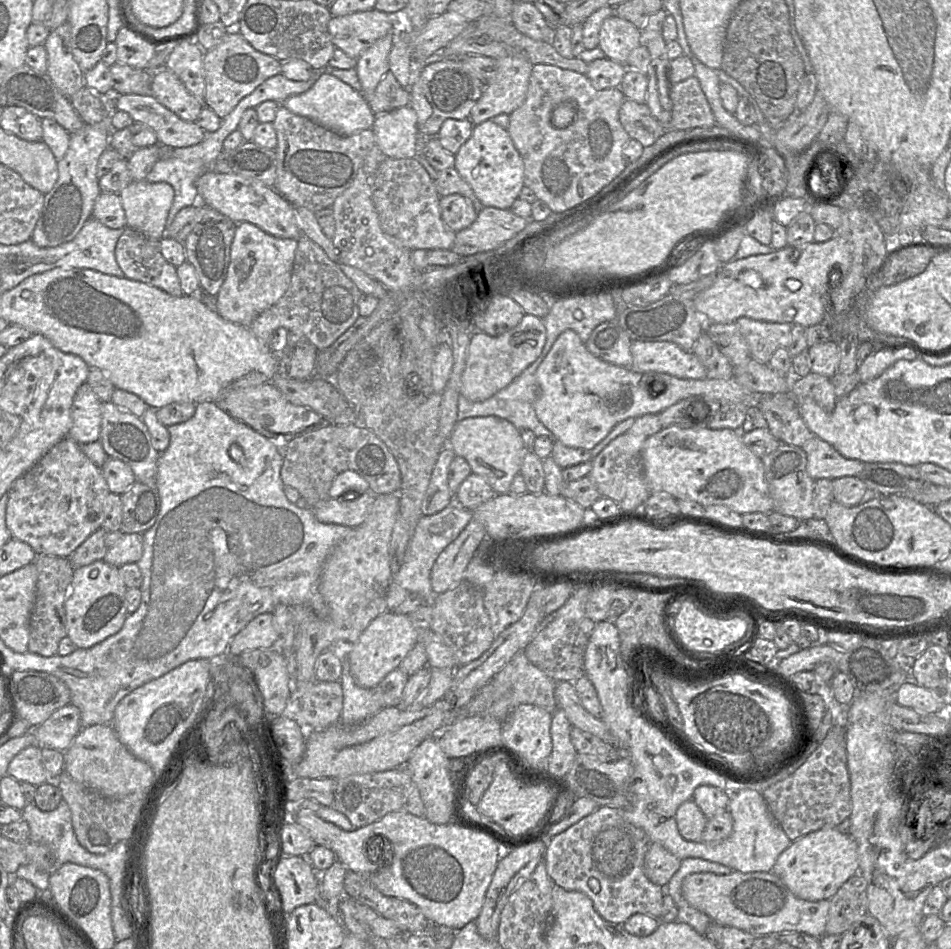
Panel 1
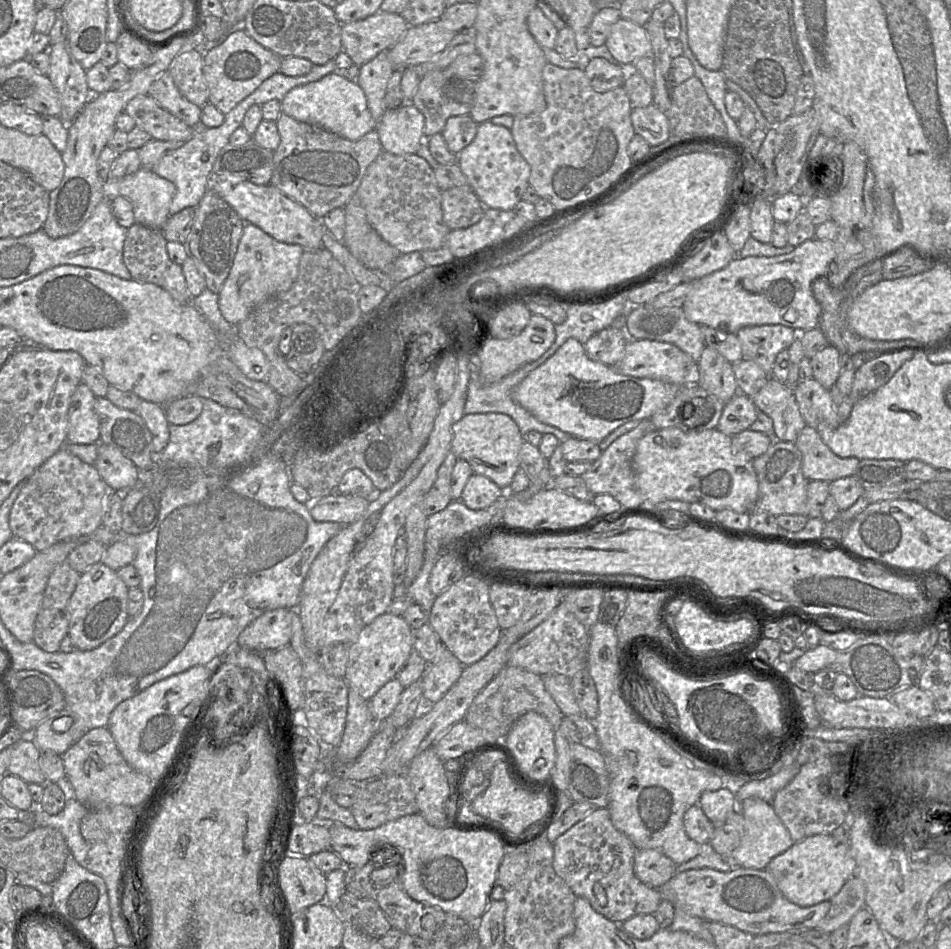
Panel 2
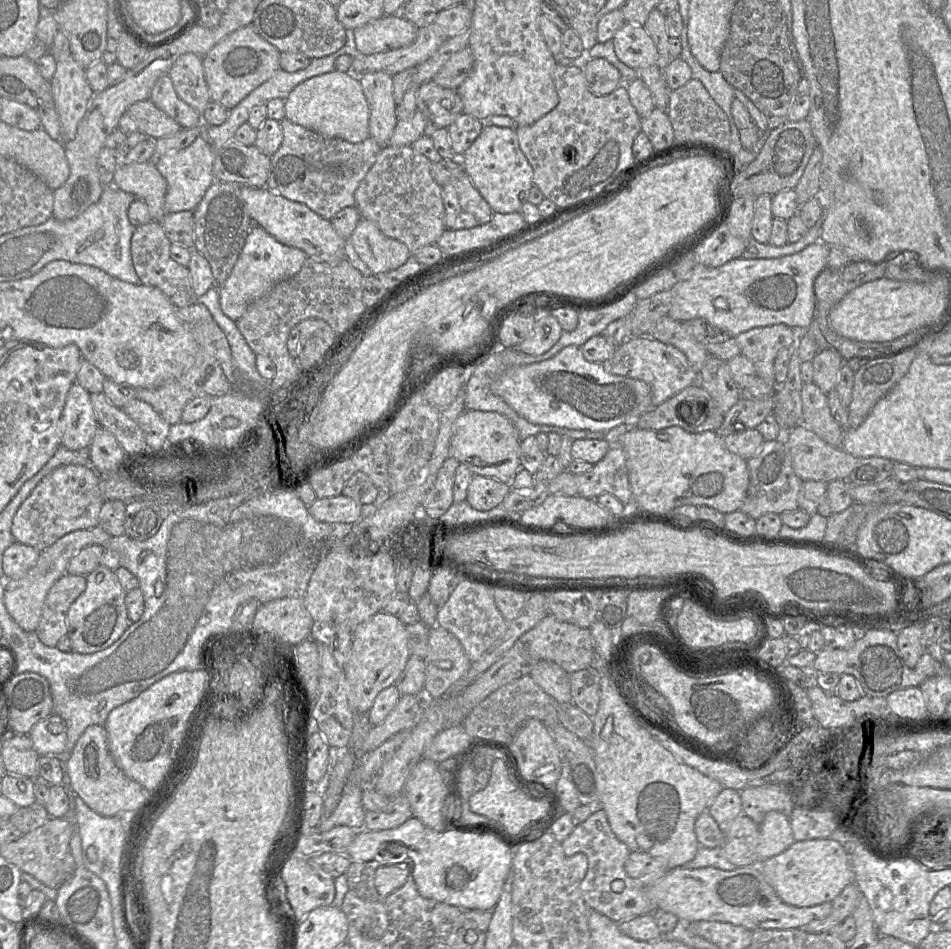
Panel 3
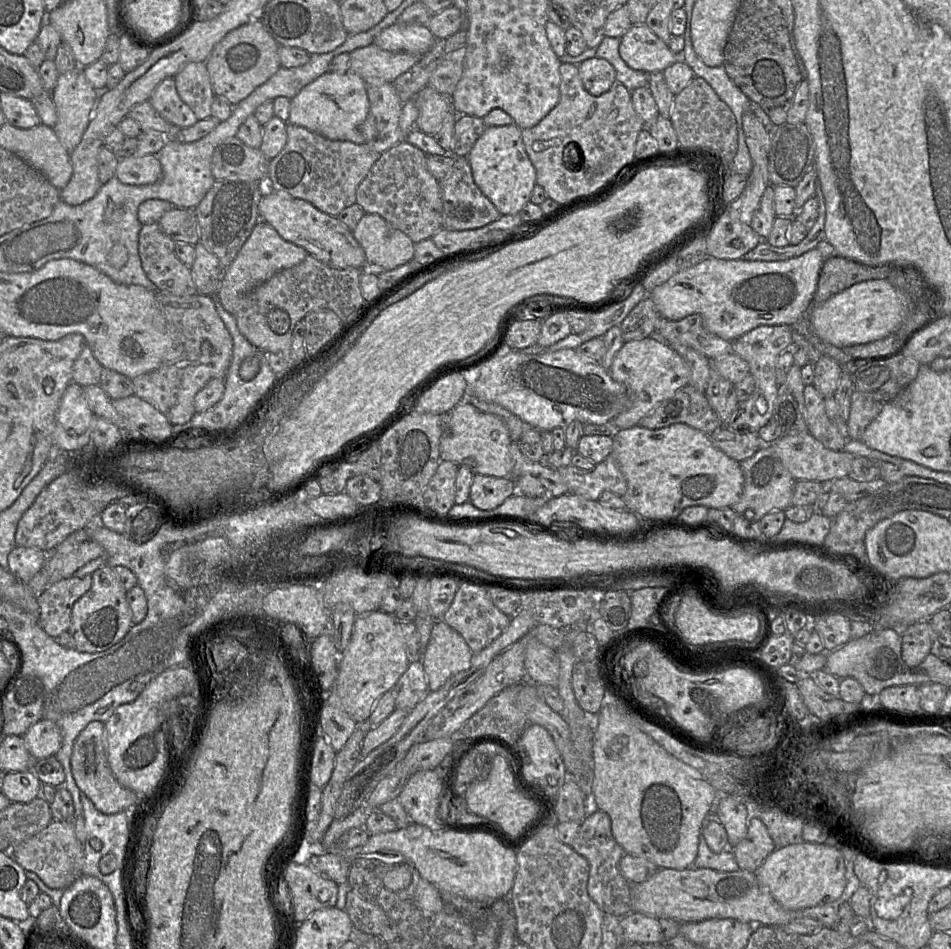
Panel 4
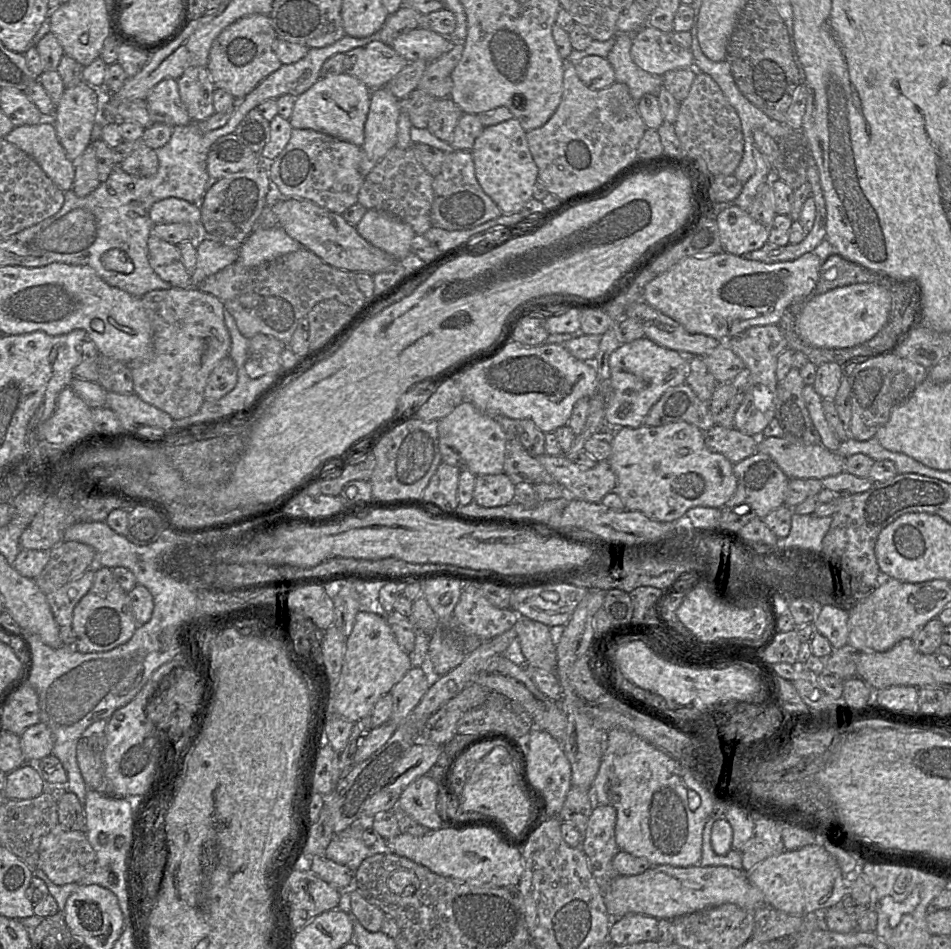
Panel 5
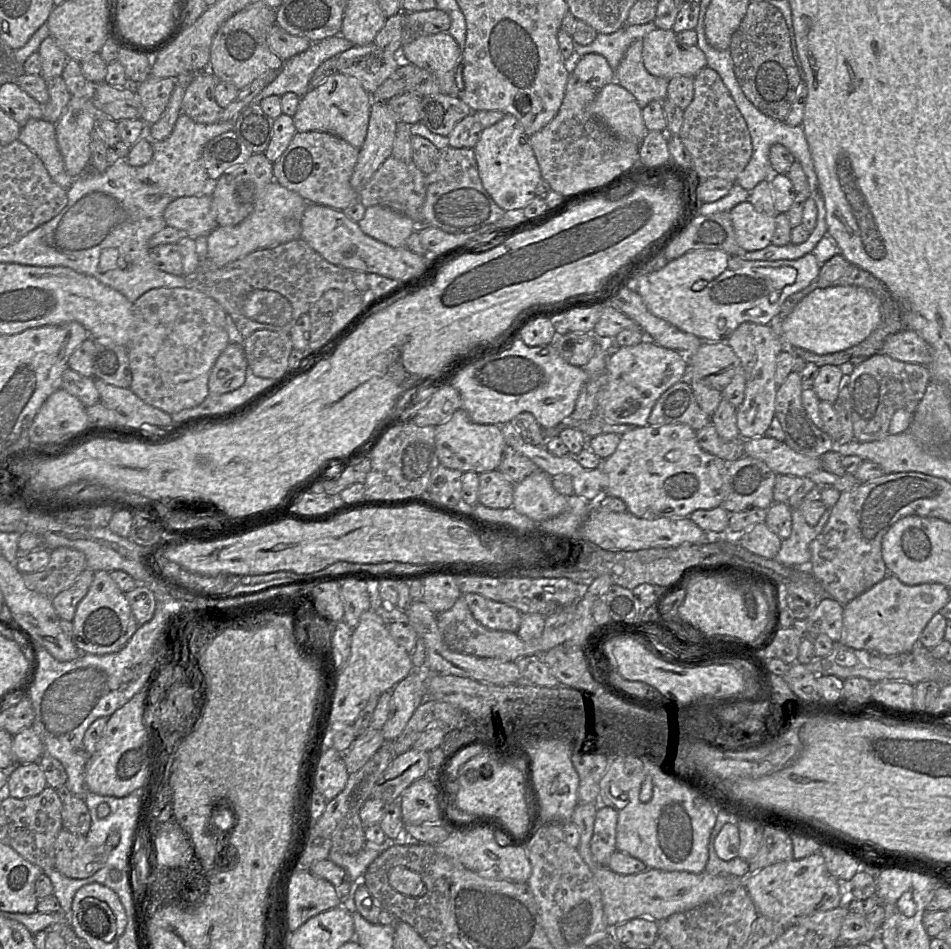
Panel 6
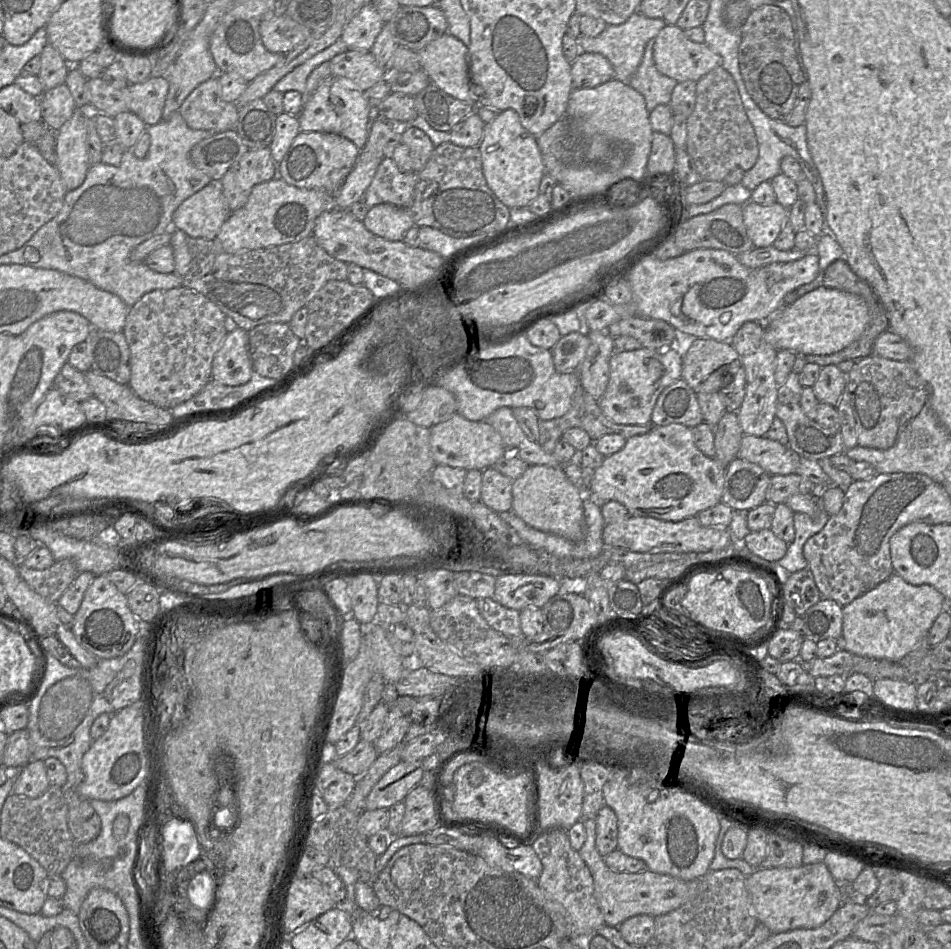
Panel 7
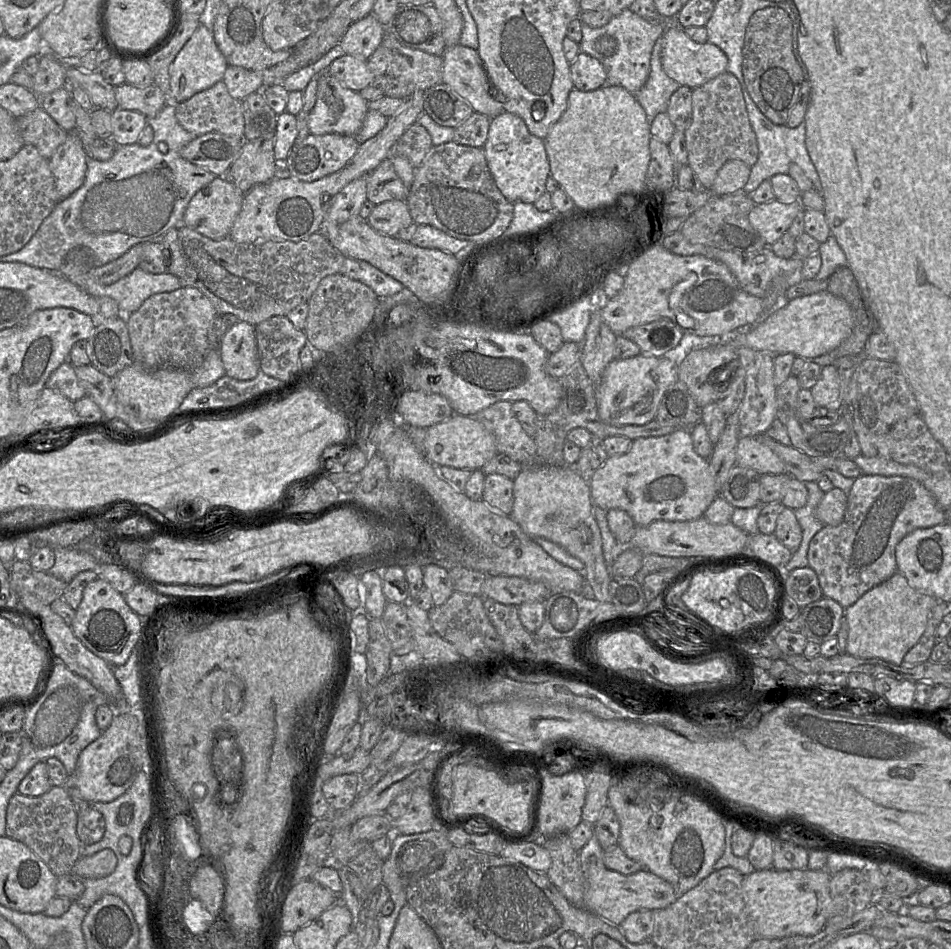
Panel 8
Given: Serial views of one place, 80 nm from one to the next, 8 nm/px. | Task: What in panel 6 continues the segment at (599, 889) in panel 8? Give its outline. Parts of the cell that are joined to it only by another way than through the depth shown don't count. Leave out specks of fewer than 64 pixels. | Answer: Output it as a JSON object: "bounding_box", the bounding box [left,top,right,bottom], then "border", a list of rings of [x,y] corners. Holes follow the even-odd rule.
{"bounding_box":[571,803,744,928],"border":[[[598,803],[578,804],[571,816],[580,834],[578,853],[591,870],[600,889],[604,919],[608,928],[627,922],[634,918],[648,917],[657,922],[669,916],[703,905],[722,893],[732,891],[742,885],[744,879],[730,875],[711,875],[705,871],[699,874],[690,872],[668,872],[658,869],[647,869],[632,875],[620,875],[594,861],[590,842],[593,835],[594,822]]]}

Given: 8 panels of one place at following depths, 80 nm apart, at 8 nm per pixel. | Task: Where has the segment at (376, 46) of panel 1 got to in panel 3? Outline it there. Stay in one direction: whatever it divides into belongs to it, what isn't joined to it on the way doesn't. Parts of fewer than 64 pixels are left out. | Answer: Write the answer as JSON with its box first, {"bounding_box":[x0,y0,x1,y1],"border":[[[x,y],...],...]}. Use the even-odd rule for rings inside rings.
{"bounding_box":[360,72,397,146],"border":[[[384,72],[360,75],[369,106],[369,133],[379,145],[386,146],[397,124],[397,105],[393,98],[392,76]]]}

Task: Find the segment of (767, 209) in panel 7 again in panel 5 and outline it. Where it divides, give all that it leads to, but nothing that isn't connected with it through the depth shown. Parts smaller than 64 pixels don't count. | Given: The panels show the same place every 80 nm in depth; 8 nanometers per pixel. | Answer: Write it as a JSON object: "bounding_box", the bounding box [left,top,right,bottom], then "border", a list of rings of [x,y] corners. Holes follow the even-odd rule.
{"bounding_box":[715,205,769,256],"border":[[[736,205],[715,217],[722,252],[742,256],[758,250],[768,242],[769,229],[751,218],[747,211]]]}

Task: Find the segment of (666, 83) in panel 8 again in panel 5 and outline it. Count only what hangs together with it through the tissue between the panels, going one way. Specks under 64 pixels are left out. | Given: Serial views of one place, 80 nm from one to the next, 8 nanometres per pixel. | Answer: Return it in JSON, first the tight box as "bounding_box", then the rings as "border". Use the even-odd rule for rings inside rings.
{"bounding_box":[606,33,663,101],"border":[[[617,33],[614,39],[606,59],[613,67],[616,82],[627,85],[635,101],[645,94],[657,94],[663,86],[663,78],[644,71],[634,63],[631,58],[633,34]]]}

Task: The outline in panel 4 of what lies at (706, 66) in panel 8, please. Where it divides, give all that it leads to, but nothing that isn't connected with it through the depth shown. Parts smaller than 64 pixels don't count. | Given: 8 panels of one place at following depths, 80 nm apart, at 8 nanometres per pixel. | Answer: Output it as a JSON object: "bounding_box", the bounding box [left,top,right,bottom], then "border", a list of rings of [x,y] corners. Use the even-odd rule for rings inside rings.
{"bounding_box":[619,24,680,73],"border":[[[646,24],[633,25],[620,38],[619,54],[630,68],[645,73],[663,72],[680,59]]]}

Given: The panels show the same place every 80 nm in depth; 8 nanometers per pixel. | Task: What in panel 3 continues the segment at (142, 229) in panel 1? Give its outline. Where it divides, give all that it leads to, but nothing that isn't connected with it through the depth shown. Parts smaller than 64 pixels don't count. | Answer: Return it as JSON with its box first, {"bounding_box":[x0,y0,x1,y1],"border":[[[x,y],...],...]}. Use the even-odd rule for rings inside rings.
{"bounding_box":[112,161,167,222],"border":[[[153,161],[131,164],[120,163],[115,171],[112,185],[124,192],[133,194],[136,199],[143,200],[148,206],[151,221],[161,222],[167,213],[165,210],[167,182]]]}

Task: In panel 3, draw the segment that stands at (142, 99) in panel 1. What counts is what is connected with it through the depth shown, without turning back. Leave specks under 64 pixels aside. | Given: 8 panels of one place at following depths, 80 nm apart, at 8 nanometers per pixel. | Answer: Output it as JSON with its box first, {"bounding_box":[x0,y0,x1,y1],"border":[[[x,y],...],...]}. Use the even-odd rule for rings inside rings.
{"bounding_box":[126,99,182,139],"border":[[[150,99],[135,102],[126,113],[136,122],[138,131],[152,139],[169,137],[182,129]]]}

